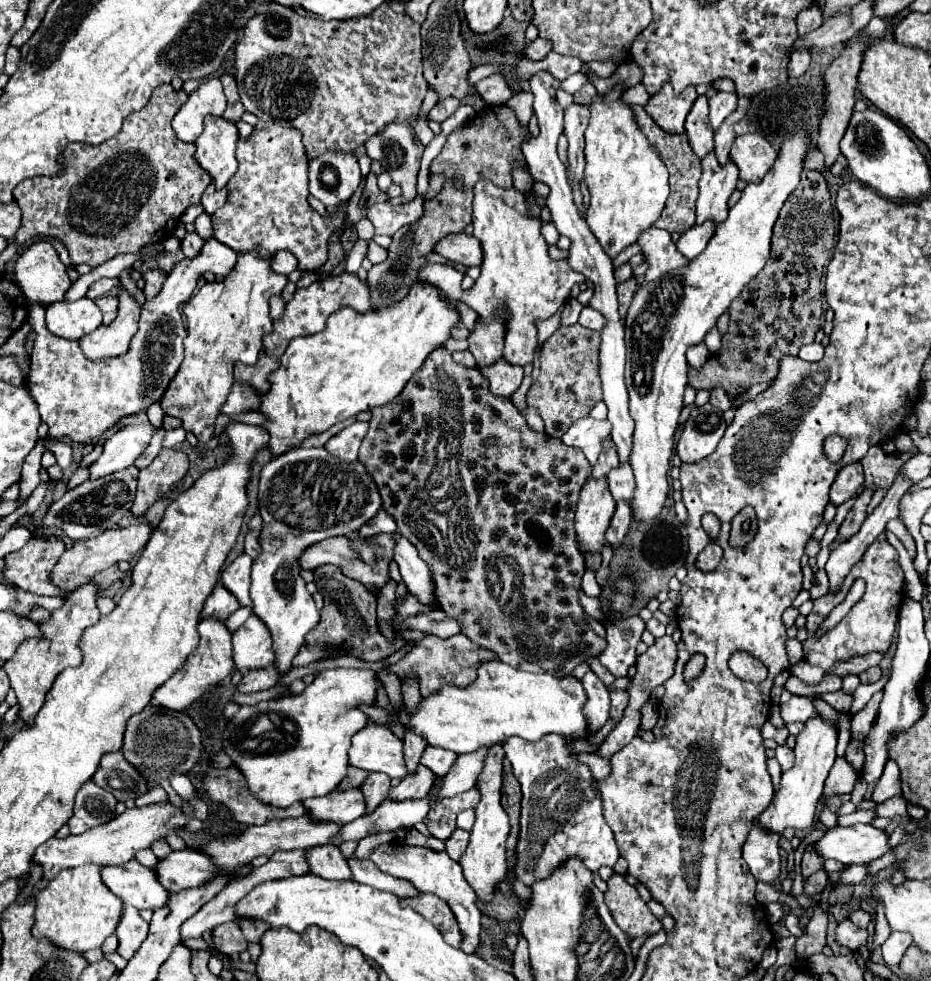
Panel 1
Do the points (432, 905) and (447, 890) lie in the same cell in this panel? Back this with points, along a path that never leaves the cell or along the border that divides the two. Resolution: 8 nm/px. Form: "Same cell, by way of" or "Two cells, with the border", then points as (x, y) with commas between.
Two cells, with the border (420, 892), (437, 895), (437, 897), (440, 897), (449, 905), (460, 927), (462, 935), (461, 948)

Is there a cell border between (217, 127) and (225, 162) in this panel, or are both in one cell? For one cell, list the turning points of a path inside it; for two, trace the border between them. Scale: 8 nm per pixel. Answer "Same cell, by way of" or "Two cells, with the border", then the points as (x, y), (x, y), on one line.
Same cell, by way of (225, 142)

